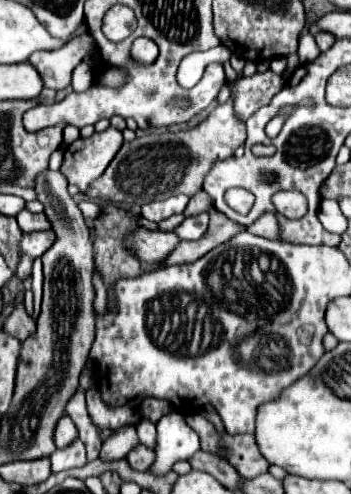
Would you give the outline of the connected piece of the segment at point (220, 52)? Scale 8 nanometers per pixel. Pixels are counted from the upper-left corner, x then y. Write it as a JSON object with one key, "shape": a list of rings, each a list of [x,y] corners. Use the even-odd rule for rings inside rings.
{"shape":[[[219,45],[215,49],[208,51],[194,52],[191,55],[187,55],[181,63],[179,63],[179,69],[177,69],[177,83],[185,89],[191,89],[195,87],[203,73],[205,73],[205,67],[212,62],[225,63],[227,59],[231,57],[231,51],[225,47],[225,45]]]}

